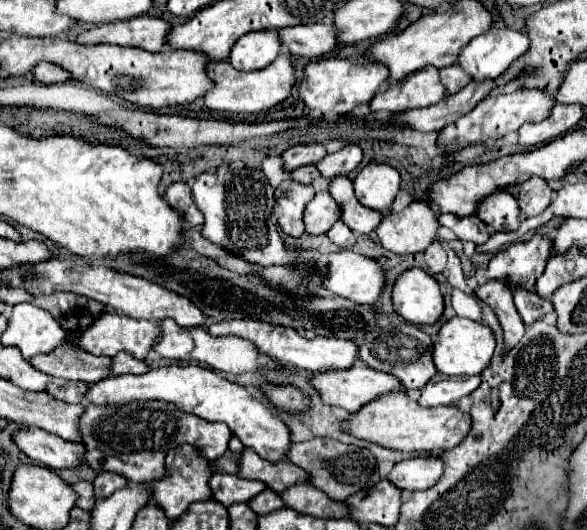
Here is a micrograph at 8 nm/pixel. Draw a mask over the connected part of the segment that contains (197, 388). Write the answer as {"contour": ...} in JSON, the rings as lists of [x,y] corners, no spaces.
{"contour":[[[196,365],[188,367],[162,367],[152,369],[144,375],[120,375],[118,379],[102,379],[90,387],[86,393],[86,401],[94,405],[104,403],[128,403],[128,401],[148,401],[148,399],[164,399],[170,403],[176,403],[180,411],[194,413],[200,419],[206,421],[222,421],[230,427],[230,431],[242,441],[244,447],[254,449],[262,459],[266,461],[280,461],[286,457],[286,451],[290,447],[290,429],[282,423],[280,417],[272,413],[264,401],[250,393],[246,387],[230,383],[228,379],[220,377],[218,373],[210,369],[202,369]]]}

